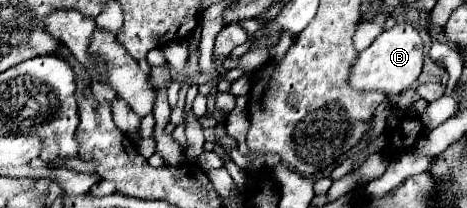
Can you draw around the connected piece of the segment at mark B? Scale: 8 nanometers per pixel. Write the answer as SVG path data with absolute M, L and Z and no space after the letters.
M397 23L393 29L385 29L365 51L359 53L351 69L351 85L365 91L383 91L383 93L403 93L409 89L423 67L423 41L419 31L409 23Z

